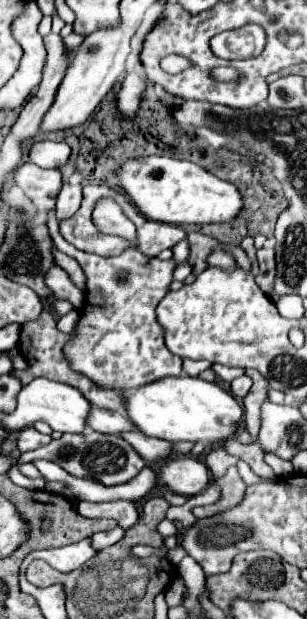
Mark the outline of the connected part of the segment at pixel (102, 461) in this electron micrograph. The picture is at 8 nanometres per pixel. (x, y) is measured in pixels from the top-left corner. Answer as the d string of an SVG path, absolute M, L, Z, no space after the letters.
M87 431L85 435L65 433L61 439L53 439L49 445L23 453L19 457L19 461L33 461L33 459L49 459L61 465L71 475L83 479L97 479L107 487L117 483L129 483L129 479L135 479L145 467L145 461L137 455L137 451L129 443L125 443L125 439L121 439L119 435L105 435L95 431Z

